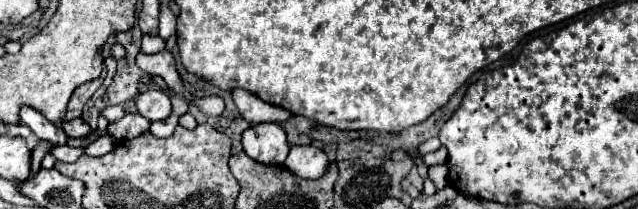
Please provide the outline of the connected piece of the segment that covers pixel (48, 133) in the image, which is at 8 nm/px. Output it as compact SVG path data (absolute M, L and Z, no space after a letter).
M22 107L20 117L22 117L22 123L28 125L38 135L38 139L50 141L52 145L66 145L68 143L68 135L64 135L64 129L56 123L50 123L44 115L34 111L32 107Z

